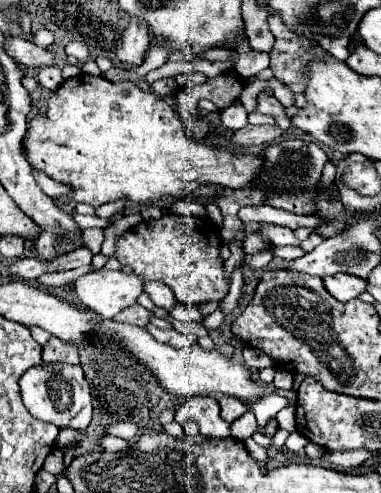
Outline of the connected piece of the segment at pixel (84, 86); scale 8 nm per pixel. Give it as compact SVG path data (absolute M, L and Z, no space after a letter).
M77 75L77 77L73 77L73 79L67 79L67 81L49 97L49 105L47 105L45 115L37 113L37 115L29 121L29 125L27 125L23 149L25 149L25 155L27 155L27 161L29 161L31 169L43 171L43 173L47 173L53 181L59 181L59 183L71 187L73 193L57 197L57 199L55 199L57 205L67 205L67 203L75 201L75 203L89 203L91 207L99 207L99 205L103 205L103 203L117 201L117 199L127 199L127 201L133 201L133 203L145 203L145 201L159 199L159 197L163 197L163 195L171 195L171 197L175 197L175 199L181 199L181 197L187 197L189 193L193 193L199 185L207 185L207 183L217 183L217 185L223 185L223 187L229 189L229 191L235 191L235 189L249 187L251 181L255 179L255 175L261 171L261 157L259 157L259 155L235 155L235 153L229 153L229 151L213 149L213 147L209 147L205 141L193 141L191 135L189 135L189 131L187 131L187 127L183 125L181 117L175 113L175 109L171 109L171 105L167 105L163 99L155 97L153 93L143 91L137 83L133 83L133 81L111 83L111 81L107 81L105 77L91 77L91 75Z

